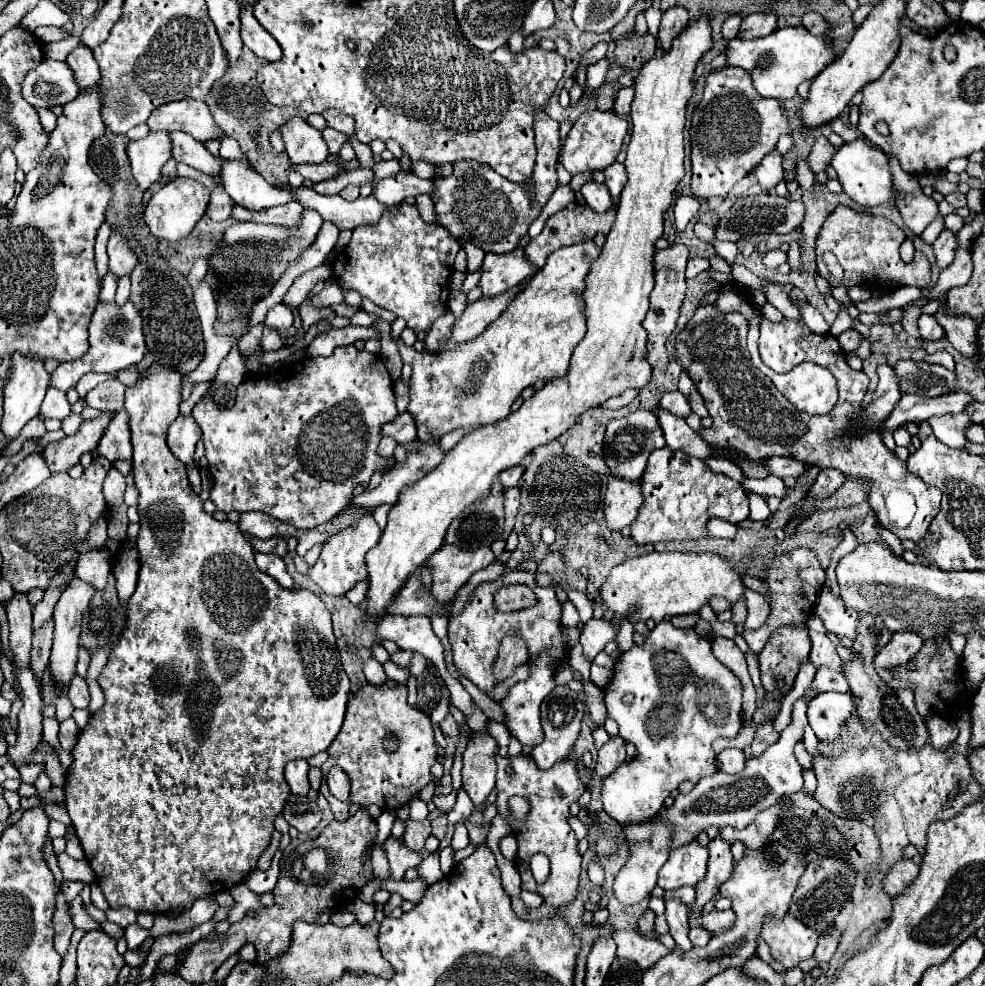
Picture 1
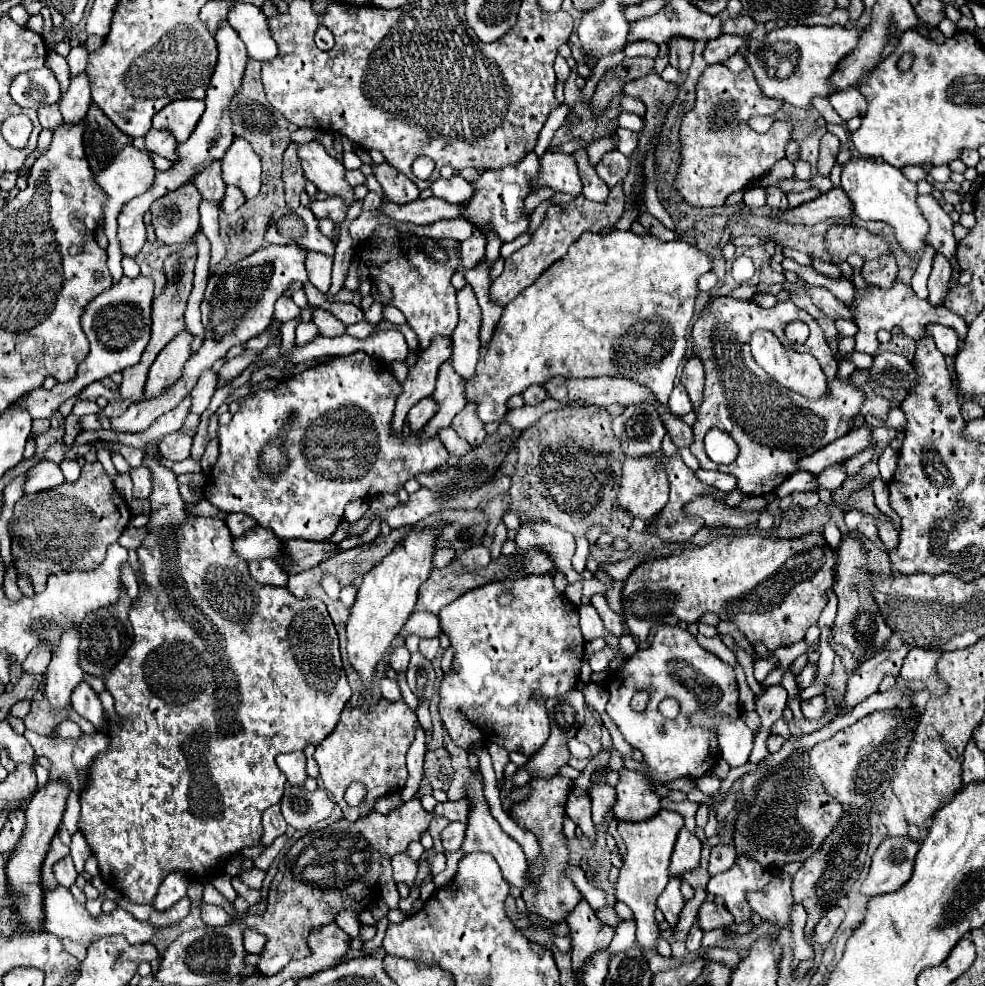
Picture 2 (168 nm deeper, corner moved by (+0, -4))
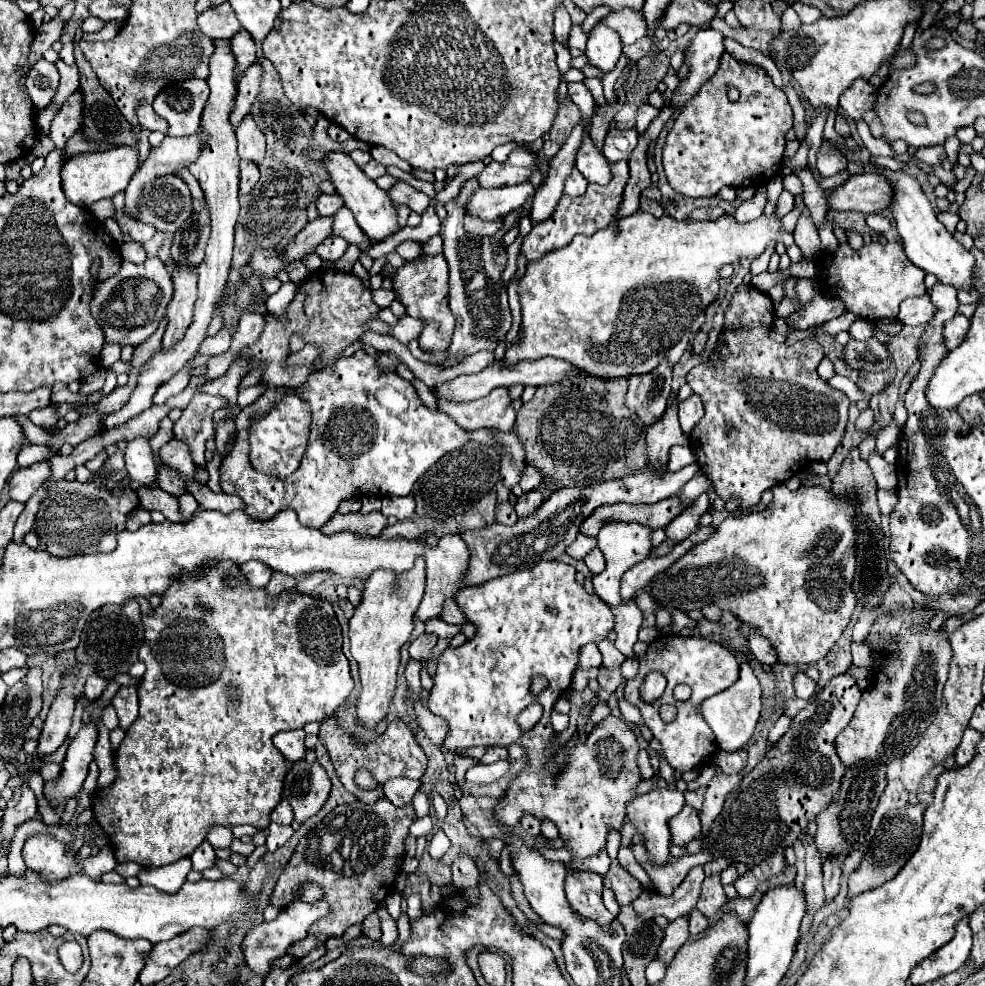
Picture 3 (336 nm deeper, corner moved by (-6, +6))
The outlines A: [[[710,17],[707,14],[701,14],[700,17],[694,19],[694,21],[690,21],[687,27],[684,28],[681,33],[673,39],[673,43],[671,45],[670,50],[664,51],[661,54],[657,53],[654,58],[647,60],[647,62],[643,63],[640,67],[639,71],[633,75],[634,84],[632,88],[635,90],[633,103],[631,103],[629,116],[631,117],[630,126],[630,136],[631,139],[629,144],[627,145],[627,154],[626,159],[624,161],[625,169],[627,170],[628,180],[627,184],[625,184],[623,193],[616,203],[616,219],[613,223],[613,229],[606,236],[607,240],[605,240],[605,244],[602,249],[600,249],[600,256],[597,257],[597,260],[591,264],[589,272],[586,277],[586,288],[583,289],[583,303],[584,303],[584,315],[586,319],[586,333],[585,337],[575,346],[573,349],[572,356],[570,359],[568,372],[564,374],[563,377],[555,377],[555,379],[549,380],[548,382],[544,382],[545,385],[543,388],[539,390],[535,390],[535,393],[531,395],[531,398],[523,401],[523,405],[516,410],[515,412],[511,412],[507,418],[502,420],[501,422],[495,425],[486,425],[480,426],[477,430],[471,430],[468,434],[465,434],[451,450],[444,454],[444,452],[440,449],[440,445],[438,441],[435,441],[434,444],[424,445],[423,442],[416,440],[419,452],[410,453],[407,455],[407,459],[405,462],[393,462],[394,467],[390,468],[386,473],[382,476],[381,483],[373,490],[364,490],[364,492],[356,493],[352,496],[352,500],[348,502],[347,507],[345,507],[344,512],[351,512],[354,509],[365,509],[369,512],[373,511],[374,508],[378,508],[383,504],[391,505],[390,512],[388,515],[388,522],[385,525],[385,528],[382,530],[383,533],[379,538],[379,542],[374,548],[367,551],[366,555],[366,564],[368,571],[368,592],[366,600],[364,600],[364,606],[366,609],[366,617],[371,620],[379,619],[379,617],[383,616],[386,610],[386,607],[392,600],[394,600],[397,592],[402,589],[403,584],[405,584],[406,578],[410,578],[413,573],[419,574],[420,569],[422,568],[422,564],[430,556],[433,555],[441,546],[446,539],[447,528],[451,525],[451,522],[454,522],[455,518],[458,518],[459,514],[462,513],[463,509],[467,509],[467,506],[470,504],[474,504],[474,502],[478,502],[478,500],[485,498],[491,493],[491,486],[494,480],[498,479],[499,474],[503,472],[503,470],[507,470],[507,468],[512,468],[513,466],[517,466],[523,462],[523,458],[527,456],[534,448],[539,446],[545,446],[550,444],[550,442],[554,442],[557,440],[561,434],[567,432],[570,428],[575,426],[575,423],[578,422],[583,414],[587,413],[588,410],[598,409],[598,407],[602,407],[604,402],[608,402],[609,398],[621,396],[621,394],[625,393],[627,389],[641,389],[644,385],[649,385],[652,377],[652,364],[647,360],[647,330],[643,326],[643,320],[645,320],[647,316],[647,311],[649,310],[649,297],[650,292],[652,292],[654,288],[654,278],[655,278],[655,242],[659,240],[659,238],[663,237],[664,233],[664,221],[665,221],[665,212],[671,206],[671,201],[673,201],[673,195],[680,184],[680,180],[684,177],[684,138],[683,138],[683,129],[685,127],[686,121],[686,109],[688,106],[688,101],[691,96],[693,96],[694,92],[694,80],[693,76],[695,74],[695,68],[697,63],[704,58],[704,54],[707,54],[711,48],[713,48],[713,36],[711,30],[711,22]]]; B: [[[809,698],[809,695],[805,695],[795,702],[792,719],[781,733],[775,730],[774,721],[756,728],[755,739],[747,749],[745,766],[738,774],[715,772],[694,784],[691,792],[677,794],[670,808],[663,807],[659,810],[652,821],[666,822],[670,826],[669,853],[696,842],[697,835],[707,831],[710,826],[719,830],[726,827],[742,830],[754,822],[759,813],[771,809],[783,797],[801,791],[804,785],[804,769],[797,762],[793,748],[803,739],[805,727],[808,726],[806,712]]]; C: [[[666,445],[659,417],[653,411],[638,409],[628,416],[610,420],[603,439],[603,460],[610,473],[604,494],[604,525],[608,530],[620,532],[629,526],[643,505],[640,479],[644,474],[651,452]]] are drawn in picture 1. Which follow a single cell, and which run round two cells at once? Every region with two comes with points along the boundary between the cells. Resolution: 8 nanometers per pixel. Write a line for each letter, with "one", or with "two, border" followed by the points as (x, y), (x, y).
A: two, border (444, 454), (438, 464), (414, 482), (405, 485), (399, 491), (397, 499), (392, 506)
B: two, border (780, 733), (778, 738), (761, 753), (755, 757), (747, 758)
C: two, border (611, 476), (618, 477), (621, 480), (639, 481)

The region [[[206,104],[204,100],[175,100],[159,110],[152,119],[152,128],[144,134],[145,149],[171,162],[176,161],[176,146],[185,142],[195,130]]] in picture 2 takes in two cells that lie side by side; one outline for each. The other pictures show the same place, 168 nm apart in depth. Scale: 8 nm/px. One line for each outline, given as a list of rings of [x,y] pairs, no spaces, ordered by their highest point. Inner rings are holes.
[[[175,100],[159,110],[152,119],[152,128],[169,130],[177,143],[185,142],[195,130],[206,104],[204,100]]]
[[[150,128],[147,134],[144,134],[144,139],[145,149],[148,153],[154,152],[154,154],[159,154],[171,162],[176,161],[175,149],[178,143],[169,130]]]

